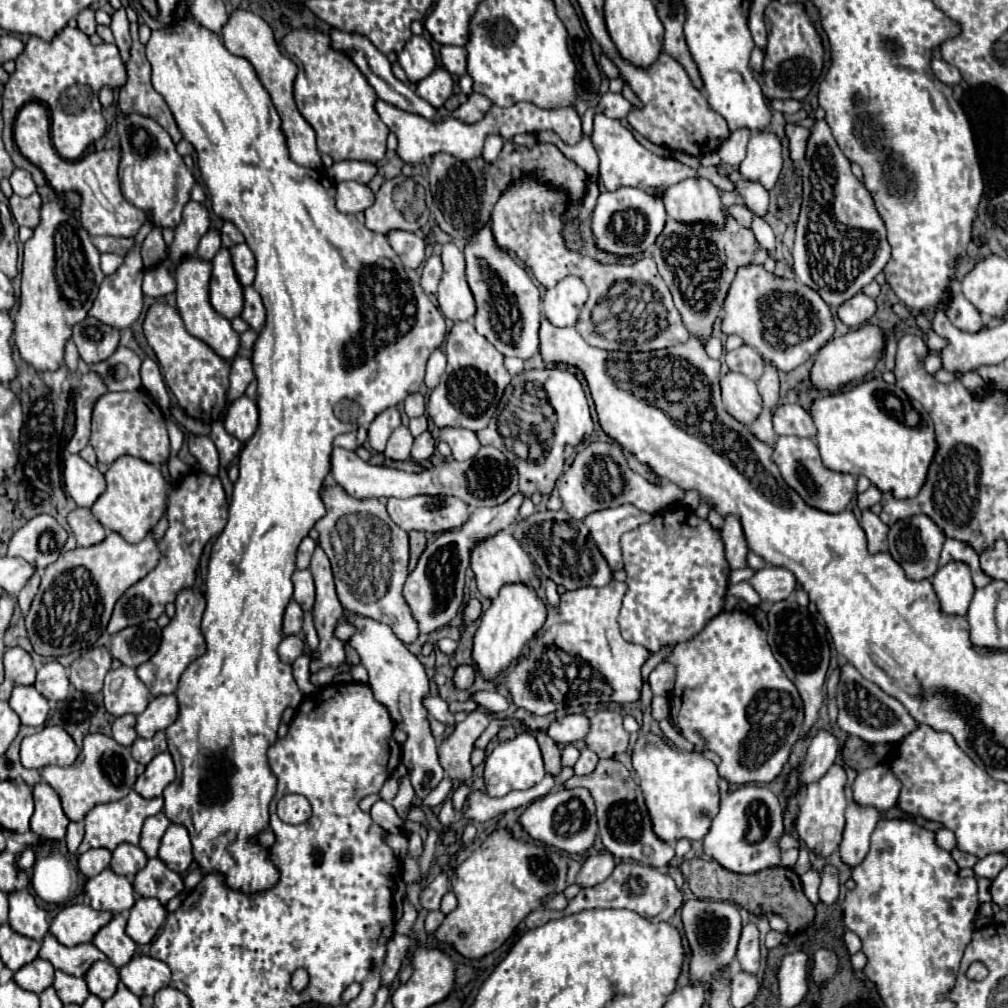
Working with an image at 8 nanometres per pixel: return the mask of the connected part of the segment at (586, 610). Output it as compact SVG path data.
M612 580L604 588L582 588L564 592L560 596L560 608L550 610L546 624L528 642L522 658L506 672L506 686L514 696L514 704L532 714L550 714L564 708L566 702L638 702L642 694L642 666L652 656L648 648L626 642L620 634L618 612L628 586Z

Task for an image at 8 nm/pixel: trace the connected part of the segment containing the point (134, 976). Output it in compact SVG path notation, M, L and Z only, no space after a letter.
M134 956L118 972L120 980L136 996L154 996L162 986L168 986L172 978L166 962L150 956Z

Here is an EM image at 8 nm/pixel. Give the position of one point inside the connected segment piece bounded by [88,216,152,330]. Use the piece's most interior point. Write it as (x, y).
(119, 303)

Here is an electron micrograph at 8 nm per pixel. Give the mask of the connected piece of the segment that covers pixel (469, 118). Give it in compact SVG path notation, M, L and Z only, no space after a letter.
M472 92L470 98L464 104L460 104L456 110L448 110L448 108L442 106L438 112L440 112L440 116L454 116L460 122L474 124L474 122L484 118L484 114L490 106L492 106L492 102L486 96L482 96L478 92Z

